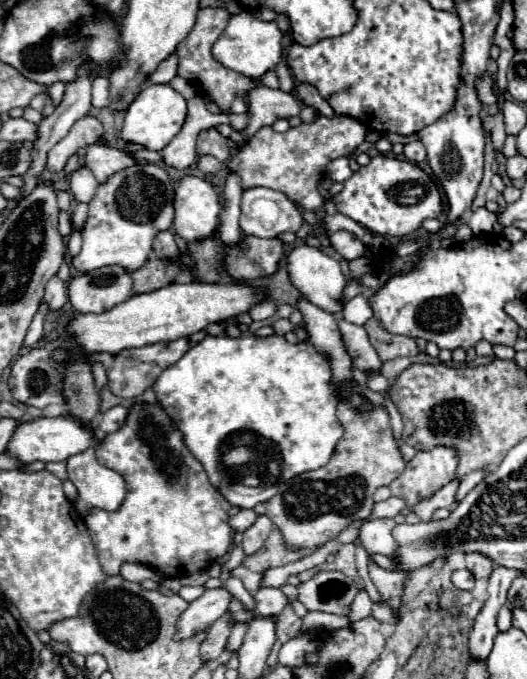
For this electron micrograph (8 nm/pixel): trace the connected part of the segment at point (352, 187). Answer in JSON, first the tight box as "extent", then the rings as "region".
{"extent":[333,154,443,236],"region":[[[383,154],[371,158],[367,166],[361,166],[361,170],[355,172],[345,182],[345,188],[337,196],[333,196],[333,202],[341,214],[359,222],[373,234],[381,234],[381,236],[409,236],[421,228],[421,222],[425,218],[437,218],[443,212],[439,188],[417,164],[407,160],[397,160],[393,156],[383,156]]]}

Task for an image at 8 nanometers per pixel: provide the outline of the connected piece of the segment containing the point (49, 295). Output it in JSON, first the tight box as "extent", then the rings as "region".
{"extent":[43,276,67,310],"region":[[[53,276],[45,286],[43,300],[49,304],[51,310],[59,310],[67,302],[67,284],[57,276]]]}

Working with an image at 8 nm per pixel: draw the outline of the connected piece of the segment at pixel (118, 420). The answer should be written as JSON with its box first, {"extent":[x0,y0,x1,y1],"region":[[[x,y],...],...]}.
{"extent":[99,406,127,434],"region":[[[115,406],[115,408],[107,410],[103,414],[103,420],[99,422],[99,430],[105,434],[119,430],[119,426],[125,422],[125,416],[127,416],[127,408],[123,408],[123,406]]]}

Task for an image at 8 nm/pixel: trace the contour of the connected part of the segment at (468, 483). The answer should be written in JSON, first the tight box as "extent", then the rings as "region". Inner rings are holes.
{"extent":[455,470,485,502],"region":[[[477,470],[477,472],[473,472],[473,474],[469,474],[467,478],[463,478],[461,480],[461,484],[459,484],[459,488],[457,488],[457,494],[455,494],[455,502],[461,502],[481,480],[483,480],[483,474],[485,474],[485,470],[481,472],[481,470]]]}

